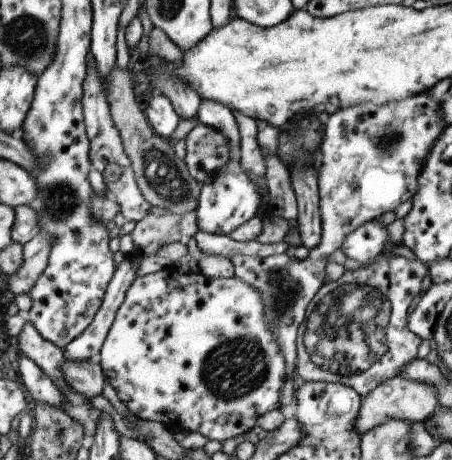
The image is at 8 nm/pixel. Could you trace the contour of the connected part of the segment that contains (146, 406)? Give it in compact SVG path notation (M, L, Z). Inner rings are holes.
M171 268L136 278L116 314L114 324L98 357L98 362L104 369L109 384L115 389L120 401L138 418L160 421L176 433L179 430L199 432L210 440L220 442L250 432L255 429L256 420L260 416L264 416L264 412L278 409L278 394L280 394L280 388L284 382L284 358L282 358L279 344L268 326L268 320L264 316L262 294L251 284L240 280L237 274L232 279L219 279L206 276L202 272L180 274L178 270Z

